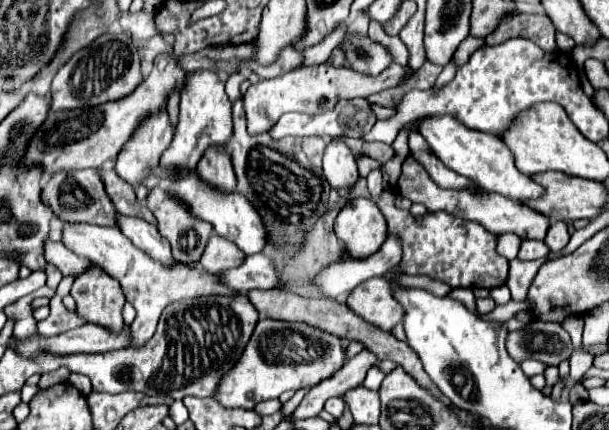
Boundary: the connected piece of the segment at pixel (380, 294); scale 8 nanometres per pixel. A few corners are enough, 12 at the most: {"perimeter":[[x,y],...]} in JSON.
{"perimeter":[[373,277],[355,287],[345,303],[385,331],[403,319],[393,285]]}

